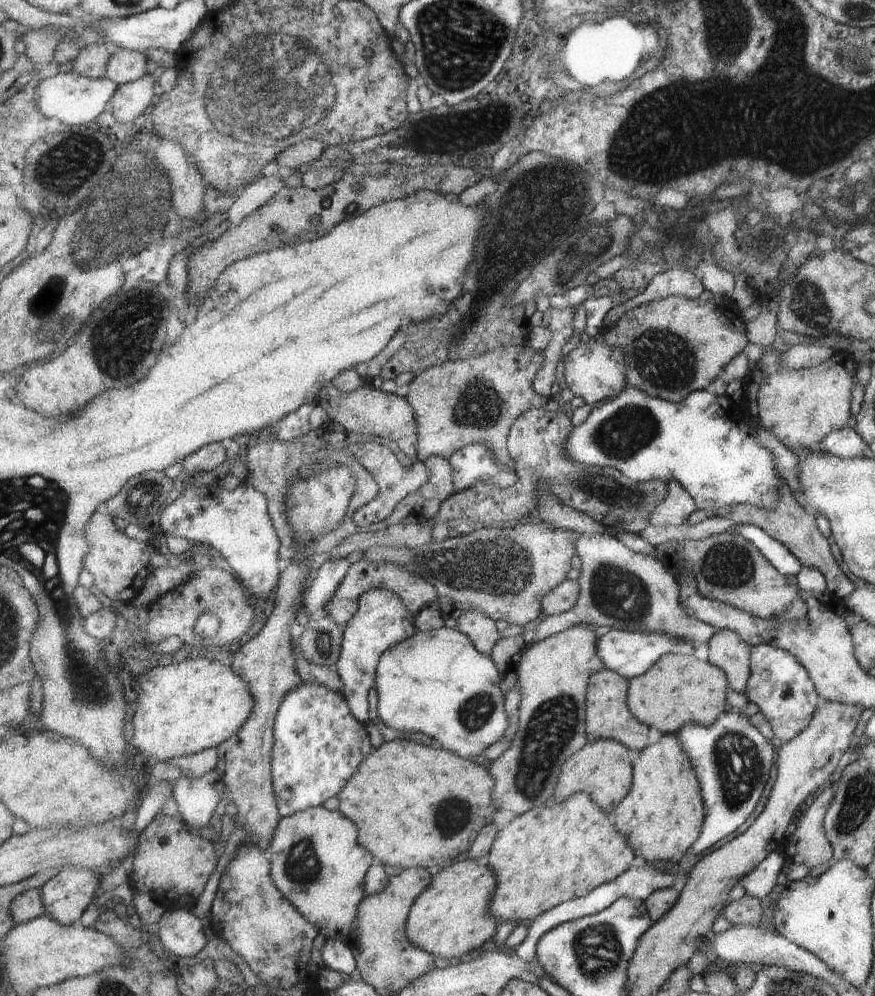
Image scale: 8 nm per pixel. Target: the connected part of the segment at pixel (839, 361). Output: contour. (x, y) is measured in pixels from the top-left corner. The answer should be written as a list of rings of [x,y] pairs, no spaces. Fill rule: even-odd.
[[[774,347],[771,349],[766,350],[765,354],[762,356],[762,359],[756,363],[756,370],[752,370],[751,374],[748,374],[748,376],[745,378],[744,383],[747,385],[747,389],[745,390],[746,399],[748,402],[748,406],[752,410],[752,419],[761,426],[765,427],[766,429],[770,429],[773,434],[780,440],[785,446],[787,446],[789,449],[794,450],[796,448],[804,448],[806,450],[810,450],[814,448],[818,443],[820,443],[830,432],[842,429],[843,427],[847,427],[848,420],[850,420],[850,416],[852,415],[851,412],[851,397],[852,397],[852,391],[854,390],[854,387],[857,384],[857,376],[854,376],[856,372],[848,372],[848,368],[846,368],[844,362],[843,362],[843,356],[833,356],[831,359],[829,359],[827,362],[824,362],[823,364],[817,365],[813,368],[806,368],[801,369],[798,371],[790,371],[787,369],[781,368],[781,363],[779,362],[779,356],[781,355],[778,350],[776,350]]]

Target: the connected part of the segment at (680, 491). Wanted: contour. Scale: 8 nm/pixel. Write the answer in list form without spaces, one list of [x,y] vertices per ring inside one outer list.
[[[674,478],[669,483],[669,498],[653,513],[651,524],[656,527],[687,525],[690,516],[696,510],[690,492]]]

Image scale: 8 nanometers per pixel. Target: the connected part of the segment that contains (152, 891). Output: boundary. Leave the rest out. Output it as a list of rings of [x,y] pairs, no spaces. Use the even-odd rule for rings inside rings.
[[[165,812],[158,814],[140,836],[141,844],[136,851],[132,875],[134,889],[160,902],[163,895],[178,898],[186,894],[198,898],[204,894],[218,868],[218,852],[214,843],[195,832],[184,819]]]

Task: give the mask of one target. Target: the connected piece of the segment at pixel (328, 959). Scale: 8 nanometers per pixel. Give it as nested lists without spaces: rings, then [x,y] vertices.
[[[327,940],[322,950],[325,966],[347,974],[355,980],[363,979],[358,960],[347,942]]]

